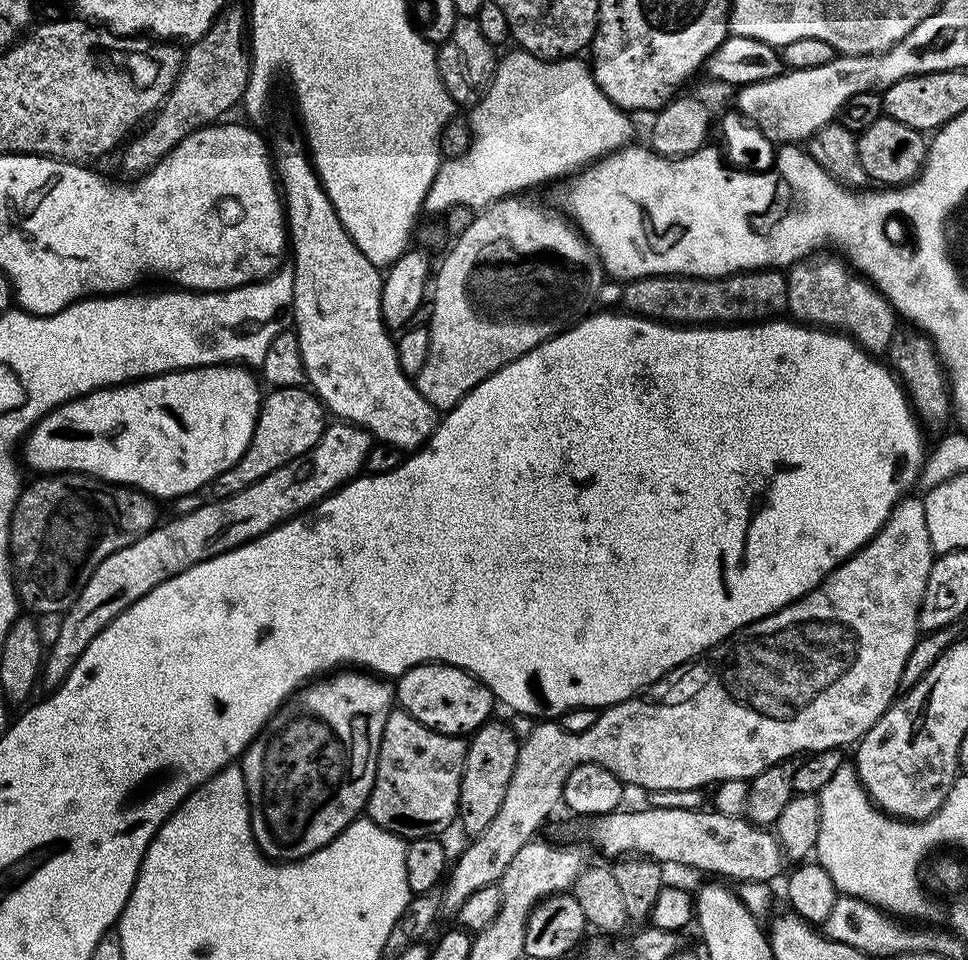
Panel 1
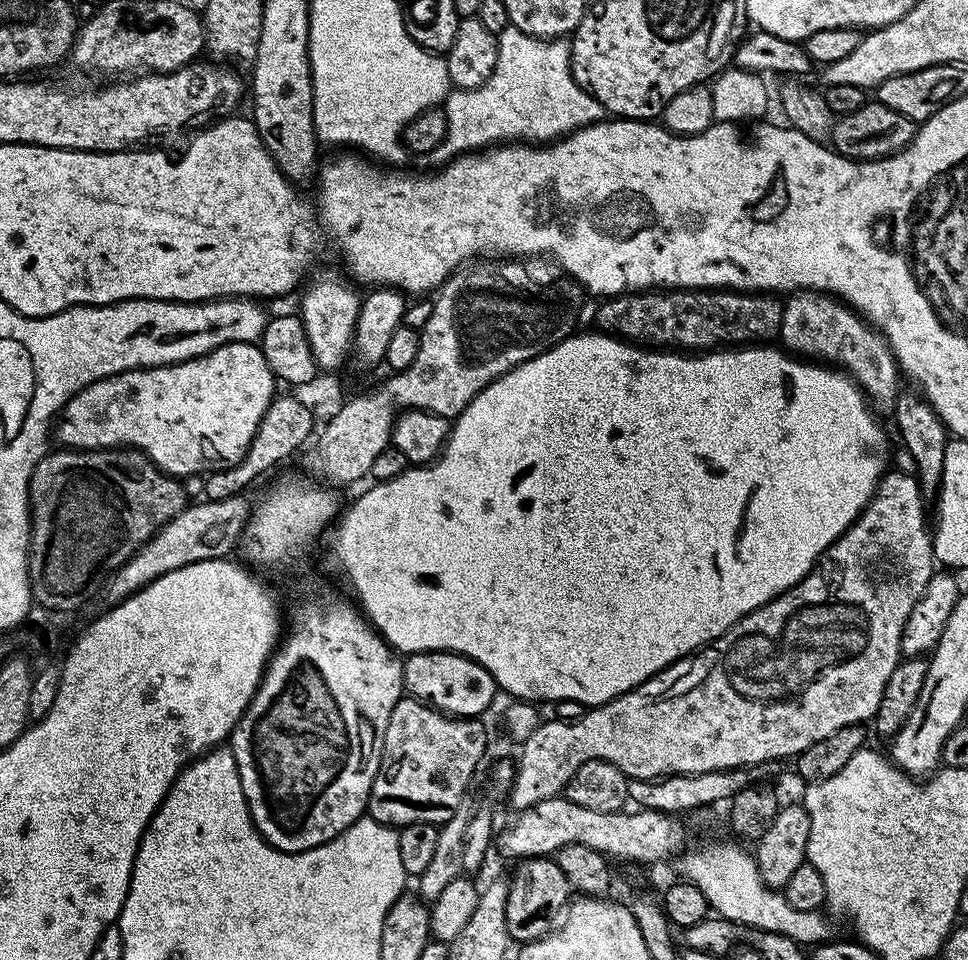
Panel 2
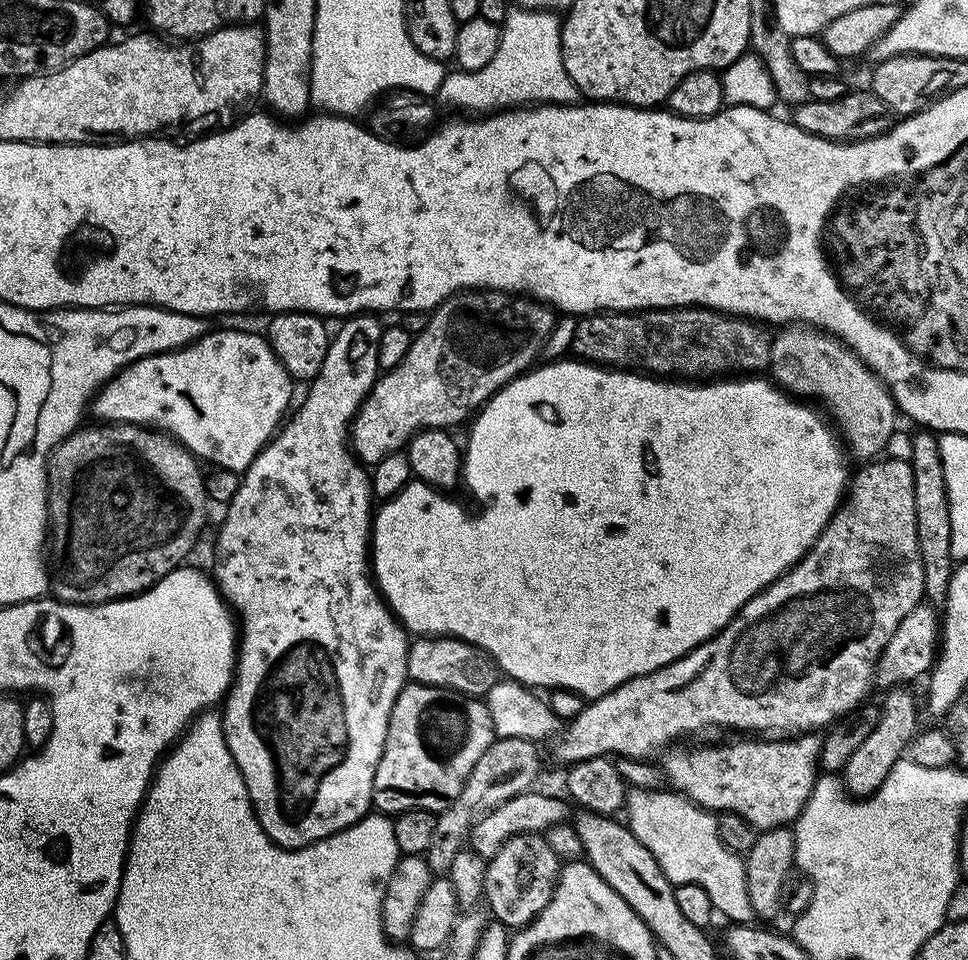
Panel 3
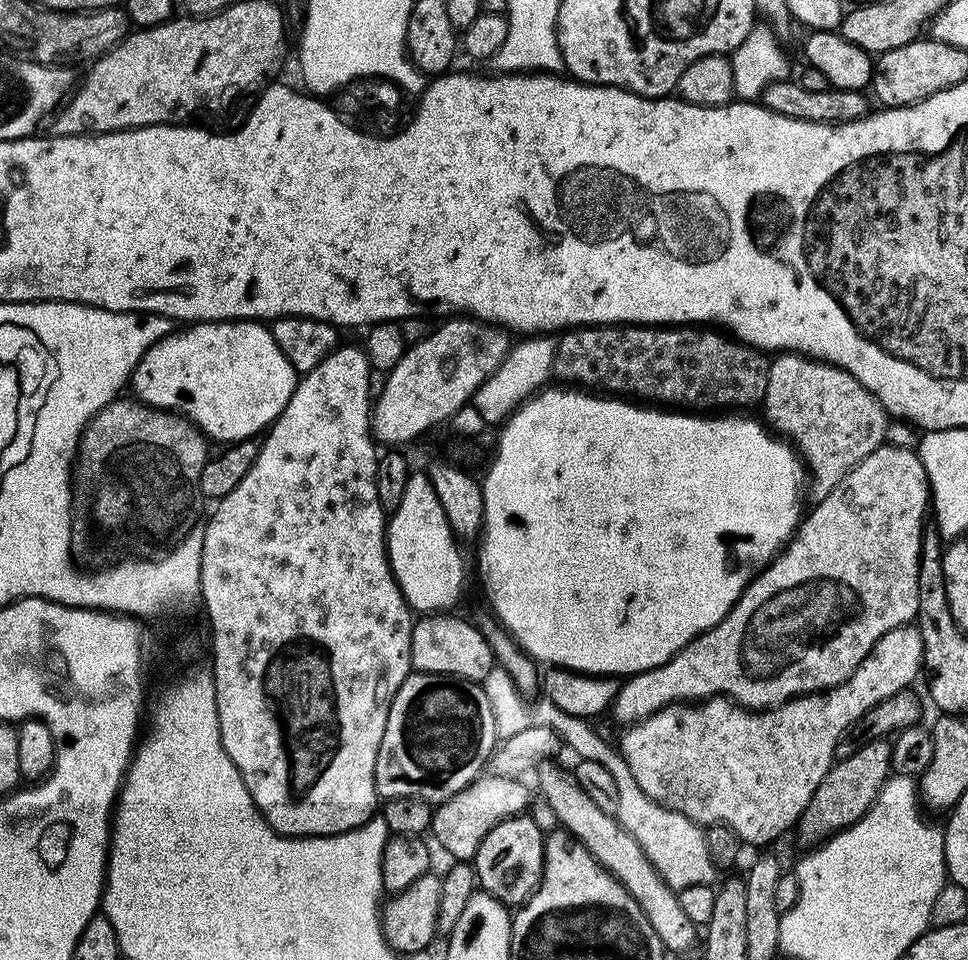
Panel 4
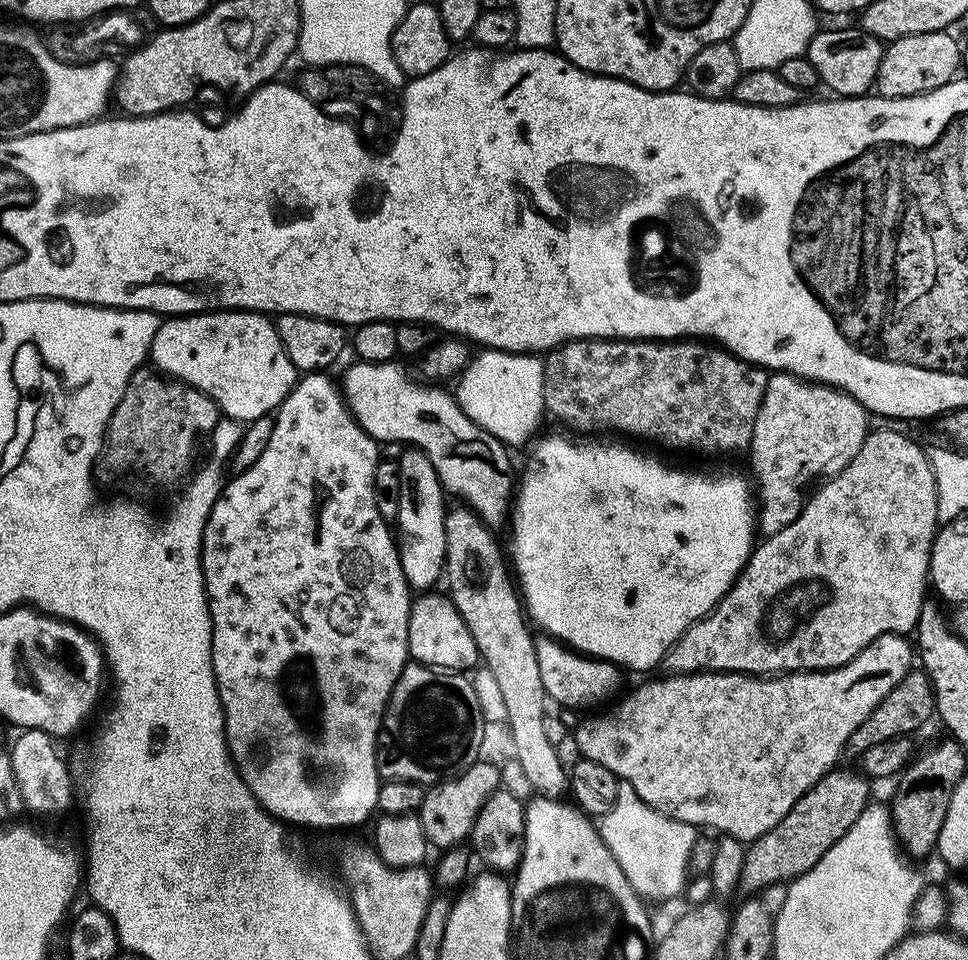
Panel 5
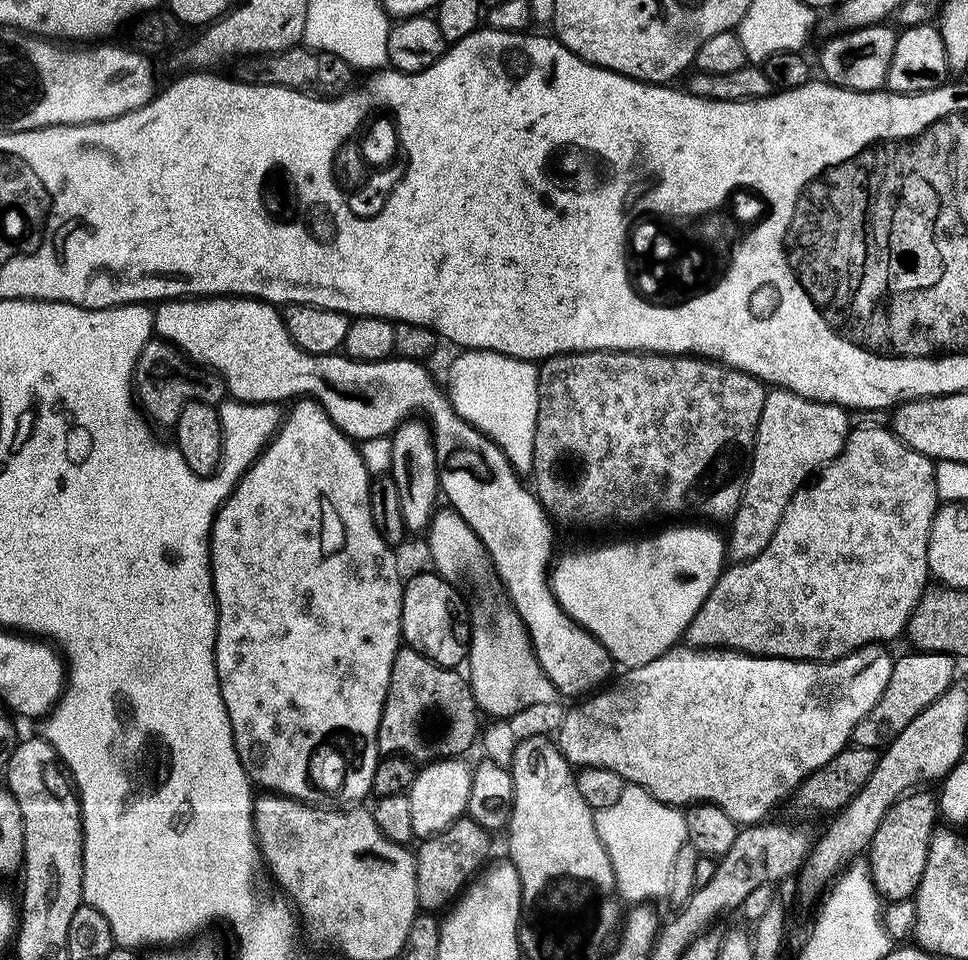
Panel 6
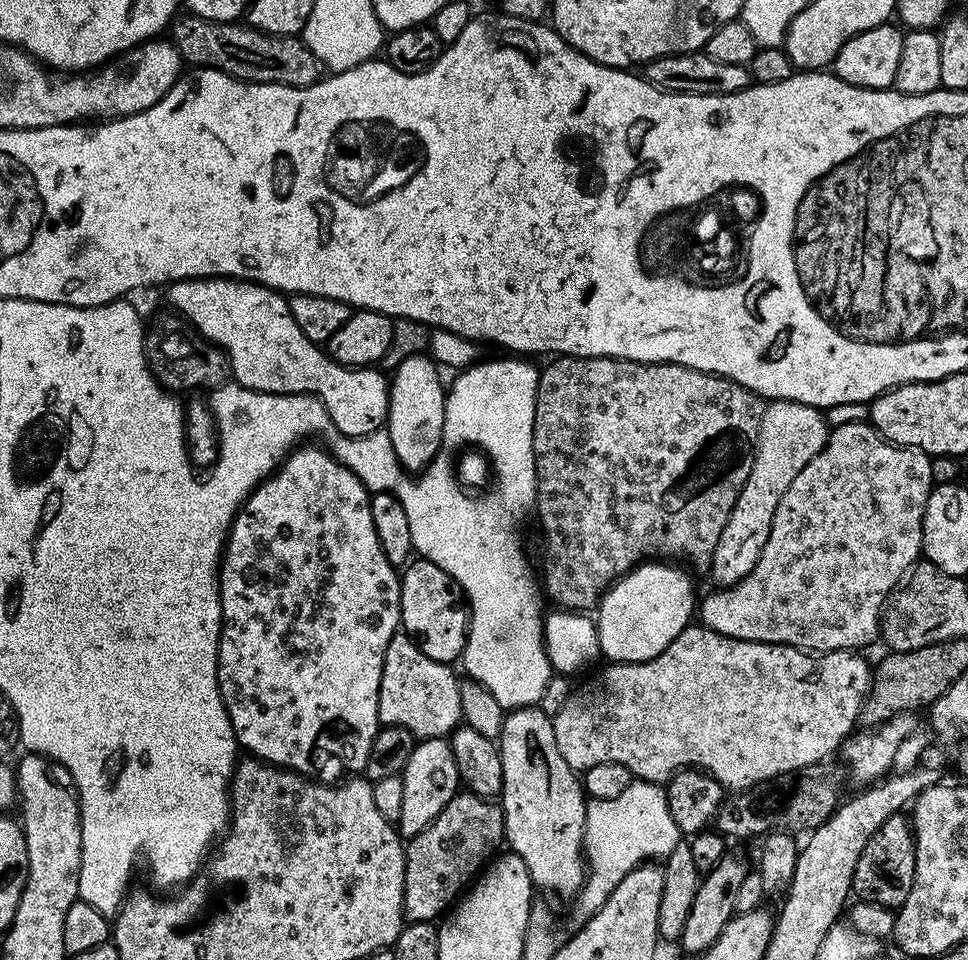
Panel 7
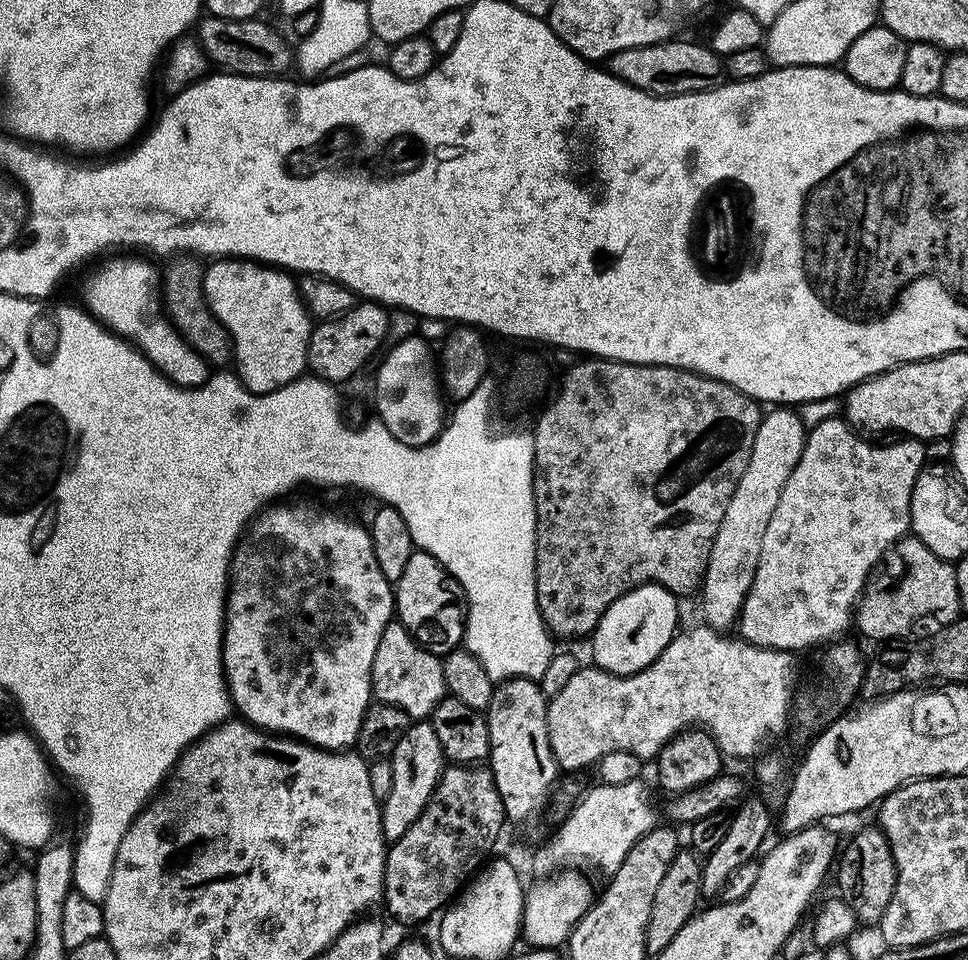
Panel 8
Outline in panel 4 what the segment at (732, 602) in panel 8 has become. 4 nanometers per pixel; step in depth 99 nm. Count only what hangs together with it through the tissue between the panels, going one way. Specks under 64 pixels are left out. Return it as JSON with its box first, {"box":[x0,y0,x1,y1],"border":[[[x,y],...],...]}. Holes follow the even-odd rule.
{"box":[762,352,890,504],"border":[[[781,352],[772,360],[770,378],[766,382],[766,394],[762,401],[763,408],[765,416],[763,419],[766,421],[767,427],[773,433],[791,441],[801,461],[806,465],[806,472],[810,477],[810,488],[812,484],[812,497],[810,498],[812,504],[822,502],[822,498],[826,498],[826,494],[830,494],[830,490],[834,490],[834,486],[838,486],[838,482],[842,482],[842,478],[846,478],[846,474],[850,474],[850,470],[854,470],[854,466],[858,466],[858,462],[862,462],[862,458],[866,458],[866,454],[878,450],[880,445],[885,443],[887,436],[884,435],[887,434],[888,423],[890,423],[889,414],[882,406],[882,402],[878,402],[876,395],[870,390],[866,390],[866,386],[862,386],[862,382],[858,382],[858,378],[854,378],[854,374],[850,374],[845,368],[825,364],[822,360],[813,360],[810,356],[802,356],[799,352]]]}

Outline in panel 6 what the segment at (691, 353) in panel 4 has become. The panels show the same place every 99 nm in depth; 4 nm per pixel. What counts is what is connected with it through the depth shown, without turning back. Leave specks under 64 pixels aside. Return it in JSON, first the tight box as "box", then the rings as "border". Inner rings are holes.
{"box":[530,350,769,524],"border":[[[605,350],[605,351],[602,351],[602,352],[563,352],[563,353],[562,353],[562,354],[558,354],[558,355],[557,355],[557,356],[549,356],[549,357],[548,357],[548,359],[547,359],[547,360],[545,360],[545,361],[543,361],[543,363],[541,363],[541,364],[540,364],[540,365],[539,365],[539,368],[538,368],[538,371],[539,371],[539,373],[540,373],[540,377],[539,377],[539,378],[538,378],[538,418],[537,418],[537,419],[536,419],[536,433],[535,433],[535,434],[534,434],[534,466],[533,466],[533,467],[532,467],[532,471],[531,471],[531,473],[530,473],[530,476],[531,476],[531,479],[532,479],[532,478],[534,478],[534,479],[536,479],[536,488],[535,488],[535,484],[534,484],[534,495],[536,495],[536,497],[537,497],[537,498],[539,498],[539,499],[540,499],[540,504],[541,504],[541,505],[542,505],[542,507],[543,507],[543,508],[544,508],[544,509],[546,509],[546,510],[547,510],[547,511],[548,511],[548,514],[549,514],[549,517],[552,517],[552,518],[555,518],[555,519],[556,519],[556,520],[557,520],[557,521],[559,521],[559,520],[558,520],[558,519],[560,519],[560,520],[569,520],[569,522],[570,522],[570,523],[572,523],[572,524],[612,524],[612,523],[616,523],[616,524],[640,524],[640,523],[642,523],[642,522],[643,522],[643,520],[648,520],[648,519],[650,519],[650,518],[651,518],[651,516],[680,516],[680,517],[676,517],[676,518],[684,518],[684,517],[687,517],[687,516],[684,516],[684,515],[686,515],[686,514],[687,514],[687,512],[693,512],[693,514],[694,514],[694,515],[696,515],[696,516],[705,516],[705,518],[706,518],[706,519],[708,519],[708,520],[705,520],[705,521],[708,521],[708,522],[716,522],[716,521],[712,521],[712,520],[724,520],[724,522],[728,522],[728,521],[731,521],[731,518],[732,518],[732,515],[734,515],[734,514],[735,514],[735,513],[736,513],[736,511],[737,511],[737,510],[738,510],[738,506],[739,506],[739,505],[740,505],[740,499],[741,499],[741,498],[742,498],[742,494],[743,494],[743,493],[744,493],[744,487],[745,487],[745,486],[746,486],[746,478],[747,478],[747,477],[748,477],[748,466],[749,466],[749,464],[751,464],[751,462],[752,462],[752,451],[753,451],[753,450],[754,450],[754,446],[755,446],[755,445],[756,445],[756,431],[757,431],[757,430],[758,430],[758,422],[759,422],[759,421],[760,421],[760,419],[761,419],[761,418],[762,418],[762,406],[766,406],[766,398],[767,398],[767,397],[768,397],[768,393],[769,393],[769,389],[768,389],[768,388],[767,388],[767,387],[766,387],[766,385],[765,385],[765,383],[764,383],[764,381],[762,381],[762,380],[759,380],[759,378],[758,378],[758,377],[757,377],[757,376],[751,376],[751,375],[750,375],[750,374],[746,374],[746,373],[745,373],[745,372],[740,372],[740,371],[739,371],[739,370],[737,370],[737,369],[736,369],[736,368],[729,368],[729,367],[727,367],[727,366],[725,366],[725,365],[723,365],[723,364],[721,364],[721,363],[719,363],[719,362],[717,362],[717,361],[715,361],[715,360],[705,360],[705,359],[704,359],[704,357],[702,357],[702,356],[689,356],[689,355],[687,355],[687,354],[669,354],[669,353],[666,353],[666,352],[613,352],[613,351],[611,351],[611,350]]]}

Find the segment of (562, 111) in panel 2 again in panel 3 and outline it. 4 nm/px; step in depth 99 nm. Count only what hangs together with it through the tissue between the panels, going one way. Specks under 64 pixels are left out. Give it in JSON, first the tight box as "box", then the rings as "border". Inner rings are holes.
{"box":[438,7,581,114],"border":[[[509,7],[494,58],[490,58],[482,70],[449,71],[440,87],[438,100],[452,108],[461,108],[464,114],[491,114],[525,106],[577,103],[581,94],[566,74],[566,66],[562,66],[561,23],[561,17],[552,10]]]}

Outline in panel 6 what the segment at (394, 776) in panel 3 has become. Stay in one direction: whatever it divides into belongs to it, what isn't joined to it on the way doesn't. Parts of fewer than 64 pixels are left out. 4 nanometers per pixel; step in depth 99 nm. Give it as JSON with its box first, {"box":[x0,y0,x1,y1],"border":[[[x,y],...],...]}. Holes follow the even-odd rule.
{"box":[376,646,482,762],"border":[[[402,646],[394,658],[390,686],[378,726],[376,750],[381,757],[402,756],[413,762],[460,758],[465,755],[464,751],[472,743],[474,745],[477,743],[478,733],[482,728],[480,719],[482,716],[477,709],[476,700],[472,696],[472,686],[457,669],[438,666],[434,661],[426,659],[422,653],[415,652],[413,648]]]}

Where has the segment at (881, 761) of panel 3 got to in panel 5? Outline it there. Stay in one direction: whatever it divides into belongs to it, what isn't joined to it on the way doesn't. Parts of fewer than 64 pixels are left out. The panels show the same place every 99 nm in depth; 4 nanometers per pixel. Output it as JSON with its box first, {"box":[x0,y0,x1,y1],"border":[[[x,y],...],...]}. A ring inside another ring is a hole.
{"box":[739,772,870,894],"border":[[[827,772],[794,806],[790,806],[790,814],[774,826],[762,838],[751,841],[744,854],[744,865],[740,875],[739,891],[744,894],[756,894],[772,883],[791,882],[797,880],[806,870],[810,870],[820,861],[822,854],[858,822],[865,808],[870,803],[868,797],[869,777],[856,772]]]}

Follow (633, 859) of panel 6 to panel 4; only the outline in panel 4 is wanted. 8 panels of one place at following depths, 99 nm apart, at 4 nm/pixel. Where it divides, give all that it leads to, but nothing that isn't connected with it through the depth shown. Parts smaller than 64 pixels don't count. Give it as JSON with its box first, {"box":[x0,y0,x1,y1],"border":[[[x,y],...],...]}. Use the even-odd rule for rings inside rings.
{"box":[536,698,718,890],"border":[[[540,698],[536,704],[536,720],[550,733],[555,733],[562,741],[565,749],[573,752],[573,757],[602,762],[614,774],[614,783],[618,786],[618,810],[614,813],[616,821],[632,835],[634,842],[642,848],[646,858],[662,874],[662,878],[673,890],[679,890],[691,884],[717,883],[718,869],[706,850],[704,828],[695,824],[681,812],[670,810],[658,802],[654,802],[634,782],[634,774],[630,774],[630,766],[622,758],[619,747],[607,744],[588,720],[578,718],[574,714],[566,714],[566,710],[558,710],[554,702]]]}

